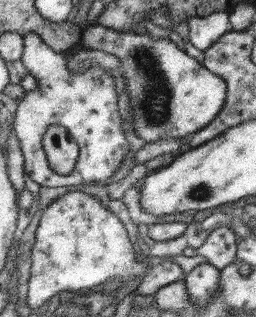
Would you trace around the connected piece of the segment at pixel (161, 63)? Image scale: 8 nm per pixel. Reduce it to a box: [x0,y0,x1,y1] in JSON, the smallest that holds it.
[82,24,227,143]

